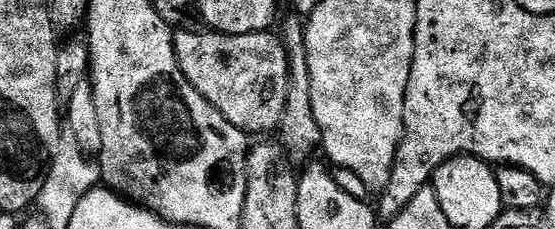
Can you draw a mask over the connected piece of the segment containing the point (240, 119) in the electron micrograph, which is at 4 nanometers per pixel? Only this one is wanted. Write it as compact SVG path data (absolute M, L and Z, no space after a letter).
M174 31L174 52L176 61L188 77L192 89L211 103L236 129L245 131L247 136L262 137L265 131L277 132L284 117L284 101L288 101L288 81L290 80L290 58L286 56L286 44L277 34L257 31L247 35L221 35L218 31Z

